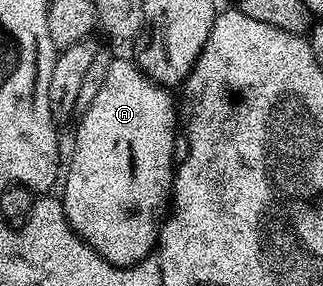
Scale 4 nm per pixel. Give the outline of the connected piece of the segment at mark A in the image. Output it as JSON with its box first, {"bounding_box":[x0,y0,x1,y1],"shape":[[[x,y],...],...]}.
{"bounding_box":[61,57,177,266],"shape":[[[116,57],[109,68],[109,76],[105,76],[105,84],[101,84],[101,92],[97,92],[93,104],[82,111],[79,127],[75,130],[75,147],[71,150],[71,163],[66,163],[65,177],[61,182],[63,194],[61,201],[63,211],[69,220],[71,227],[82,236],[83,241],[88,242],[96,252],[103,257],[106,262],[114,266],[136,266],[142,258],[148,257],[156,249],[159,240],[159,231],[165,221],[165,215],[169,210],[169,199],[173,193],[173,144],[177,133],[175,127],[175,118],[177,122],[177,102],[171,99],[172,91],[170,89],[158,86],[156,82],[151,81],[146,76],[141,76],[141,71],[134,61]]]}

